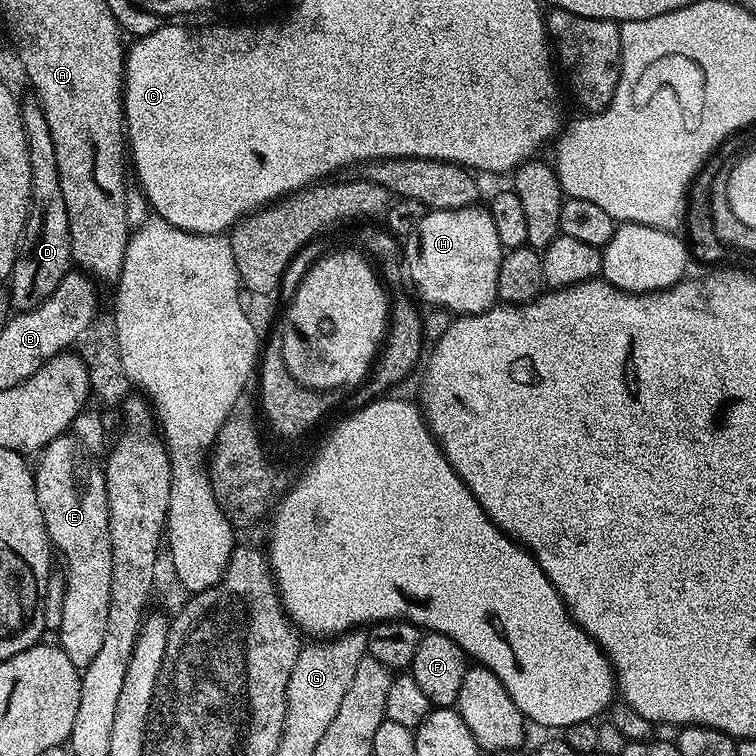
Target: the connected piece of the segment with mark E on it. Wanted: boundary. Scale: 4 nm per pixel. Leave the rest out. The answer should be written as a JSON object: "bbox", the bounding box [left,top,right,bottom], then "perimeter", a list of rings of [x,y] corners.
{"bbox":[34,434,112,670],"perimeter":[[[61,434],[39,453],[40,461],[34,464],[34,475],[38,506],[44,515],[46,530],[59,559],[61,556],[68,567],[62,573],[64,601],[59,647],[64,649],[76,668],[83,670],[94,654],[102,650],[102,638],[106,634],[112,581],[112,543],[108,533],[108,495],[103,475],[99,471],[90,473],[83,488],[76,473],[76,452],[78,445],[75,439]]]}

